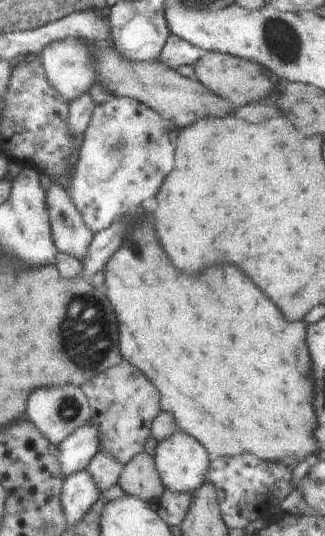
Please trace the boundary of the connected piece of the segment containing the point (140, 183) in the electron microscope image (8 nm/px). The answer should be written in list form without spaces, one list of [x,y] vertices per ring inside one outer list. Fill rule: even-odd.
[[[111,97],[111,100],[105,103],[101,103],[94,108],[93,114],[91,115],[91,120],[87,125],[86,131],[84,132],[84,138],[80,144],[79,158],[76,162],[76,167],[74,168],[74,175],[72,176],[72,185],[70,186],[68,192],[70,197],[73,199],[73,204],[76,204],[77,210],[81,213],[83,222],[85,226],[94,234],[105,230],[107,227],[111,227],[115,220],[127,215],[128,213],[133,213],[139,208],[143,200],[149,200],[153,198],[158,193],[162,182],[165,177],[172,172],[175,161],[174,152],[177,148],[177,137],[181,132],[182,128],[178,127],[172,120],[163,118],[156,110],[145,106],[145,104],[137,102],[129,97]]]

